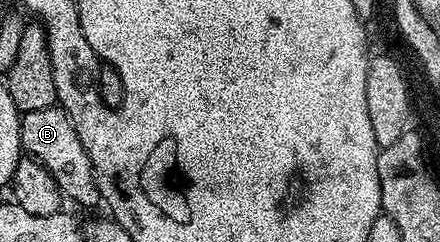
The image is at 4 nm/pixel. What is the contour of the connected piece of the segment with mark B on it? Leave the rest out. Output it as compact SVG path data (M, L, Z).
M59 107L30 111L20 119L20 148L27 156L32 157L50 175L54 175L54 183L58 183L61 194L68 197L76 205L101 204L100 188L96 182L96 172L88 154L88 145L83 141L81 130L70 123L64 110Z

